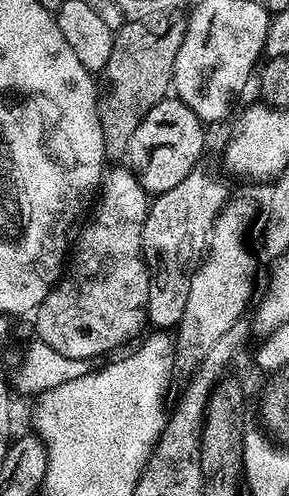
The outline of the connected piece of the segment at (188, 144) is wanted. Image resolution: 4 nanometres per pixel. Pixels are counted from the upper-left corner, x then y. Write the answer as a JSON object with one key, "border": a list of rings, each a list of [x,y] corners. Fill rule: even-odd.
{"border":[[[167,98],[161,100],[136,126],[128,149],[128,167],[138,176],[138,181],[148,194],[172,190],[188,178],[192,169],[199,167],[202,151],[206,148],[204,121],[183,100]]]}

